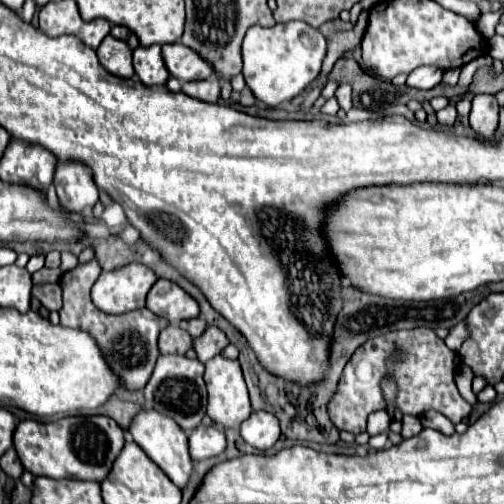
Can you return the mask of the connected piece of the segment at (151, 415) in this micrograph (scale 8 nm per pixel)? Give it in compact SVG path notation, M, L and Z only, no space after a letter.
M140 409L134 419L130 421L128 433L132 435L132 439L146 451L146 455L170 477L172 483L176 483L178 487L184 487L188 483L190 471L192 471L192 457L188 453L188 437L182 429L178 429L178 423L154 409Z

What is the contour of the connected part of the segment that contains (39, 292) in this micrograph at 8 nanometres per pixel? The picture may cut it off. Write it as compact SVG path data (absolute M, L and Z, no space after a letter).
M58 283L34 285L32 295L34 295L48 311L60 311L60 307L62 307L62 289L60 289Z

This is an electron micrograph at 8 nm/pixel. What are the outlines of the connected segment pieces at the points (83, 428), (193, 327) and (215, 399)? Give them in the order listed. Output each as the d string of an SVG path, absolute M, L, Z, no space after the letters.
M70 415L52 423L26 419L20 421L14 431L14 449L24 469L32 475L52 479L82 479L100 483L122 447L124 431L106 415Z
M196 317L196 319L190 319L190 321L180 321L178 327L186 329L186 331L196 339L196 337L200 337L202 331L206 329L206 321L204 321L202 317Z
M218 355L206 363L204 381L208 387L208 417L224 427L240 427L252 413L240 363Z

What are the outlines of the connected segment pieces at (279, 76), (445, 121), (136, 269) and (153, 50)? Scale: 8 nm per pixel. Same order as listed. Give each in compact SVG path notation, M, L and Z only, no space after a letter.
M288 21L274 27L254 25L248 29L242 43L242 75L258 101L268 107L278 107L282 101L290 101L292 97L302 93L318 77L324 55L324 35L304 21Z
M448 104L445 108L436 113L437 121L444 126L452 126L458 116L456 107Z
M140 263L102 273L92 287L92 301L100 311L114 315L140 309L156 279L154 271Z
M158 45L134 49L134 69L144 85L164 85L170 77Z

